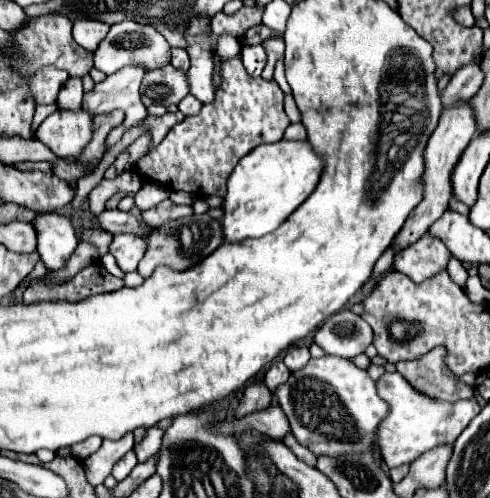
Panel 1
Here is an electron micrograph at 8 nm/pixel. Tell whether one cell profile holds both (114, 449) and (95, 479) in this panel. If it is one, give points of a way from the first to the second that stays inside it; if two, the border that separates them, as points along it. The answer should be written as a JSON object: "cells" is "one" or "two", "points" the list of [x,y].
{"cells":"one","points":[[107,463]]}

